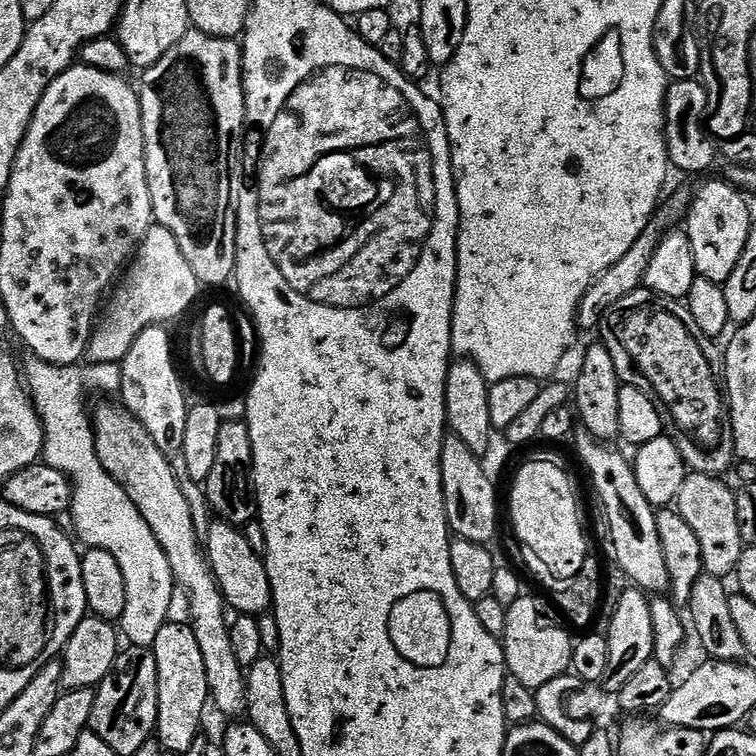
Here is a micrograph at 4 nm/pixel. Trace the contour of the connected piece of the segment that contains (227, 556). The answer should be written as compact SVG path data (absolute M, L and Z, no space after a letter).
M215 522L208 528L206 536L206 555L216 577L216 585L224 596L224 603L233 608L240 616L259 618L271 609L272 587L270 577L266 574L264 557L259 551L252 549L252 544L243 536L241 529L235 524Z

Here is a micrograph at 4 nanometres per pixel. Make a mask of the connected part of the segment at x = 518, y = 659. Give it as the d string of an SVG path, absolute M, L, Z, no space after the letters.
M521 594L518 602L507 605L506 630L502 637L504 662L511 676L533 690L565 675L572 666L573 633L562 623L557 609L549 601L548 604L540 596Z

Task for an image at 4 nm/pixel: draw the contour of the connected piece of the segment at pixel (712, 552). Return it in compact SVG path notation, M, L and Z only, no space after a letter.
M689 471L682 490L678 490L674 505L698 537L705 573L721 578L731 577L735 573L746 547L742 542L742 533L738 530L736 494L733 485L728 485L726 481L718 476Z

